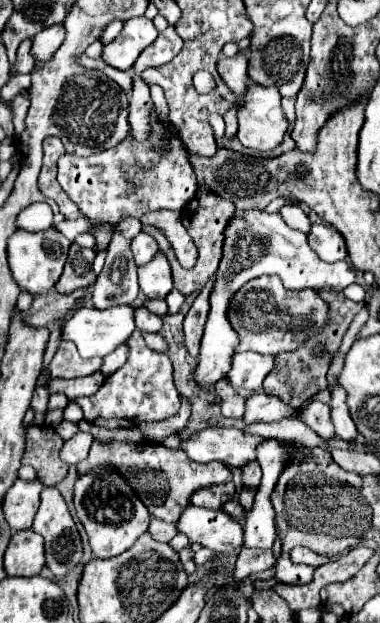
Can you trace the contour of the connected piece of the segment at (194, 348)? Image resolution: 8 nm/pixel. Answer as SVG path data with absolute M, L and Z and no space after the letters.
M208 281L208 285L202 289L202 293L196 297L190 311L184 317L184 345L194 359L198 357L200 337L202 337L204 323L208 317L208 295L210 295L210 291L212 291L212 281Z

